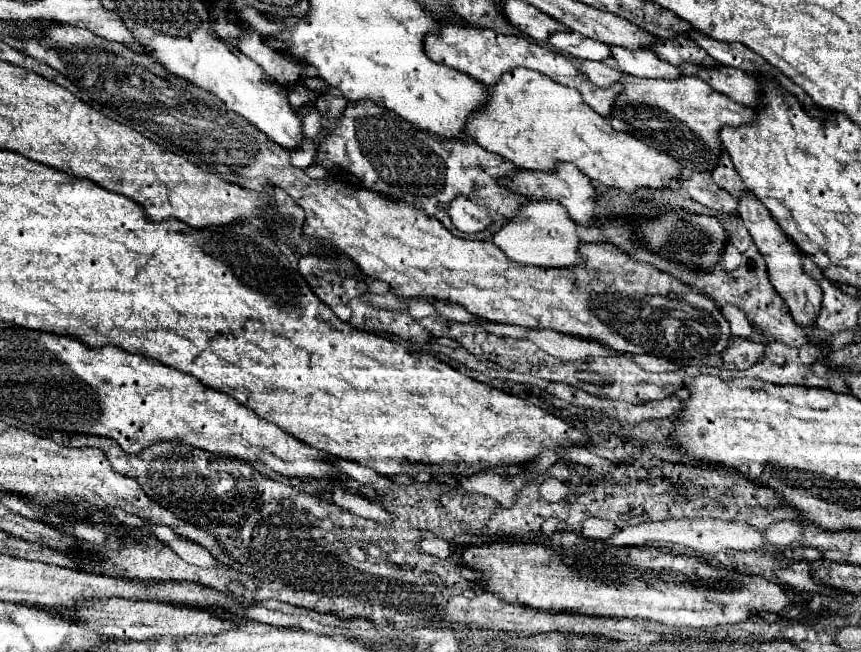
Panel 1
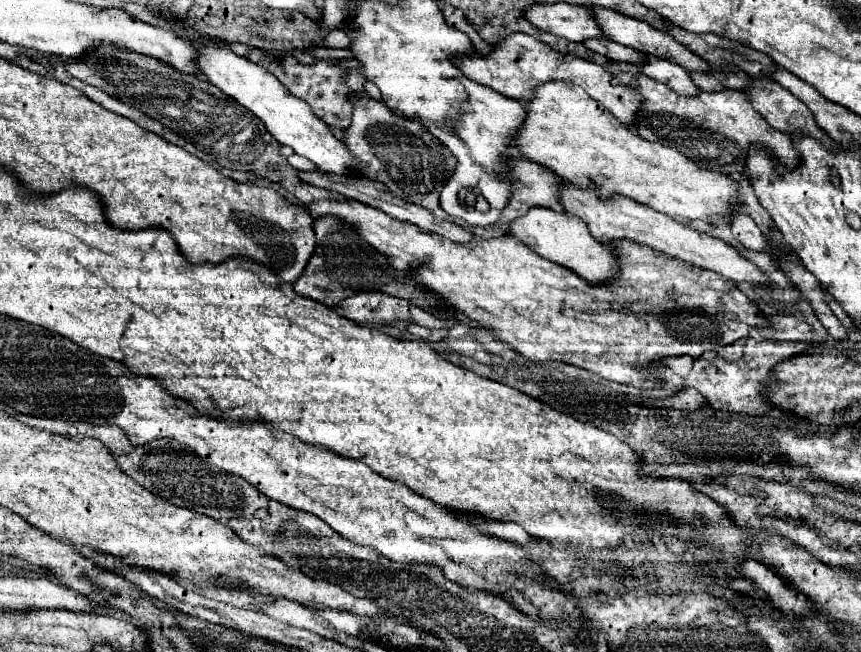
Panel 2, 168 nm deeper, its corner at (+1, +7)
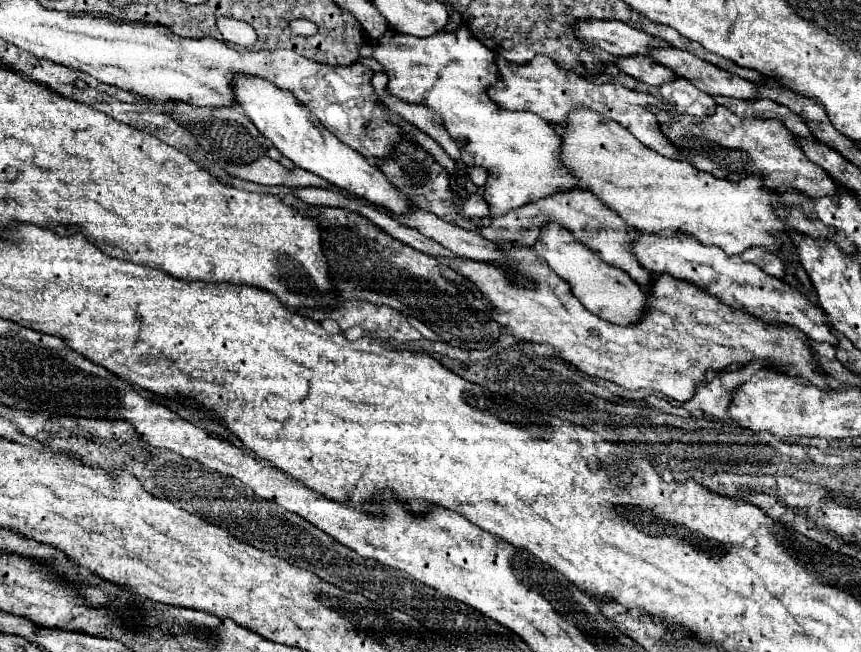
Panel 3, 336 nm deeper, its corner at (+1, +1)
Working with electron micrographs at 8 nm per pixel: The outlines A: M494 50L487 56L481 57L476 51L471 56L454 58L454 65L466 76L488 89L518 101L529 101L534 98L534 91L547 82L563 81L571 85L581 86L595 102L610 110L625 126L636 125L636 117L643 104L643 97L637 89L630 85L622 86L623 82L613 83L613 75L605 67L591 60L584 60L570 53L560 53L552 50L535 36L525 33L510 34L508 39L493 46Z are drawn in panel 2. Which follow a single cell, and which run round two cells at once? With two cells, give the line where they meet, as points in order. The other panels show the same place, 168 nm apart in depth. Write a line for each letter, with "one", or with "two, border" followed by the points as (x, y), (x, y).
A: one

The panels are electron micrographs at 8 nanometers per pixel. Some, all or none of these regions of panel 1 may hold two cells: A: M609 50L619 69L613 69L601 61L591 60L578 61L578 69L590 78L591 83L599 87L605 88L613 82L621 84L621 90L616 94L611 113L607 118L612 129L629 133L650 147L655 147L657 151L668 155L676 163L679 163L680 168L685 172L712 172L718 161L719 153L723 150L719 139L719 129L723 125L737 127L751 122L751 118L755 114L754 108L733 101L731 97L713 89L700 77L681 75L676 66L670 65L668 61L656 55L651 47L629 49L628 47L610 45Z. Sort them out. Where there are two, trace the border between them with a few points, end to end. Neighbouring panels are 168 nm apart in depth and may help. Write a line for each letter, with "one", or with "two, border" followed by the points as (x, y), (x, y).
A: two, border (617, 69), (635, 76), (650, 78), (669, 78), (681, 75)

